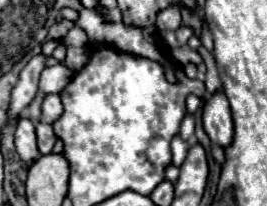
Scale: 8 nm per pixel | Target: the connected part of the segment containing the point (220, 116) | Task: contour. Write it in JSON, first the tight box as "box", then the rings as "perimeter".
{"box":[203,90,233,148],"perimeter":[[[217,90],[203,104],[203,128],[207,136],[213,140],[213,144],[219,144],[221,148],[231,144],[233,120],[231,120],[229,102],[221,90]]]}

